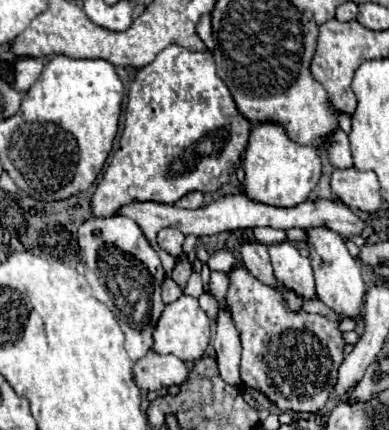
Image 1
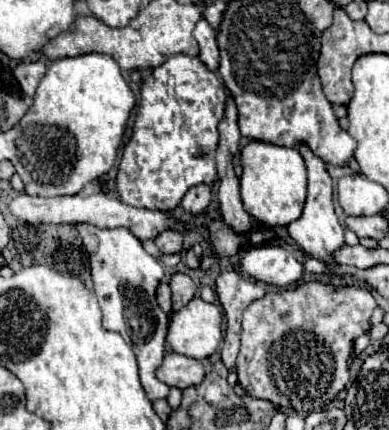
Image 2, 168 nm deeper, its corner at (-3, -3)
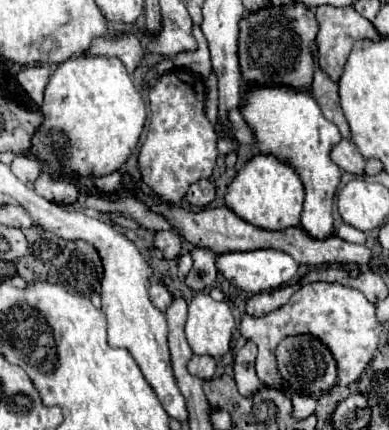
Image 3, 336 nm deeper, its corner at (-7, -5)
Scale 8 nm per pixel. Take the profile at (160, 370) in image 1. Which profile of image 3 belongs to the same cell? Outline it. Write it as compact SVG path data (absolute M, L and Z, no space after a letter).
M193 356L191 362L187 364L187 368L189 368L189 372L195 374L197 378L209 380L209 378L213 378L213 374L215 374L215 370L217 370L217 362L215 362L215 358L211 358L211 356Z

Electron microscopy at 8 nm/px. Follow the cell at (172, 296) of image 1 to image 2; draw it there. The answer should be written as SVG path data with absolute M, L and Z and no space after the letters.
M167 282L159 284L159 288L157 288L157 302L159 302L159 306L163 308L165 314L171 312L171 288L169 288Z

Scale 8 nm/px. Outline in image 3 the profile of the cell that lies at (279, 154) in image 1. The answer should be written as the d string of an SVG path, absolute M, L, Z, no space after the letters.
M253 156L241 172L235 174L231 184L225 190L225 206L235 212L245 222L263 228L263 230L285 230L301 224L301 208L303 208L303 184L299 176L279 160L271 156Z

